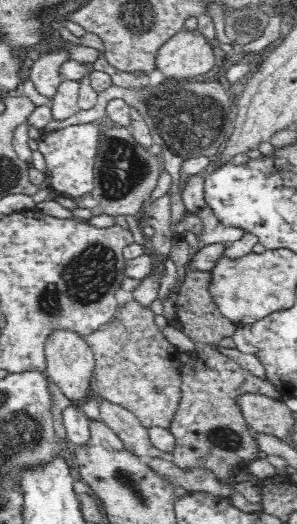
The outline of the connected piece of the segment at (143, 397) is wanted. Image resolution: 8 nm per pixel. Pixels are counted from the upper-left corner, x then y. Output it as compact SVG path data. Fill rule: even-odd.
M128 300L106 322L106 328L84 337L94 351L92 385L95 391L107 401L129 410L147 430L152 427L169 430L182 394L180 351L158 328L155 316L150 305Z

